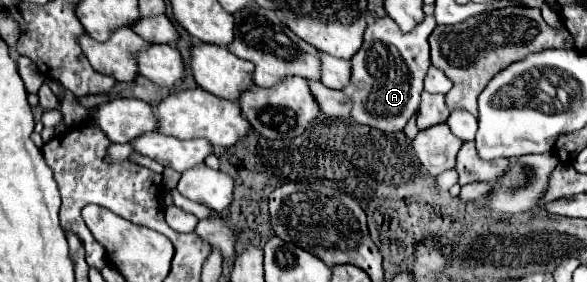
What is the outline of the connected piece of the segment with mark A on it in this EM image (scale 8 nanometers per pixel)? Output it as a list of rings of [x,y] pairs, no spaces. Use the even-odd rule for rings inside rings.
[[[389,17],[367,25],[361,49],[351,57],[351,81],[341,89],[353,99],[351,117],[361,125],[371,125],[383,133],[399,133],[417,113],[423,93],[423,79],[431,65],[429,35],[435,29],[435,17],[425,17],[409,33],[403,33]]]

